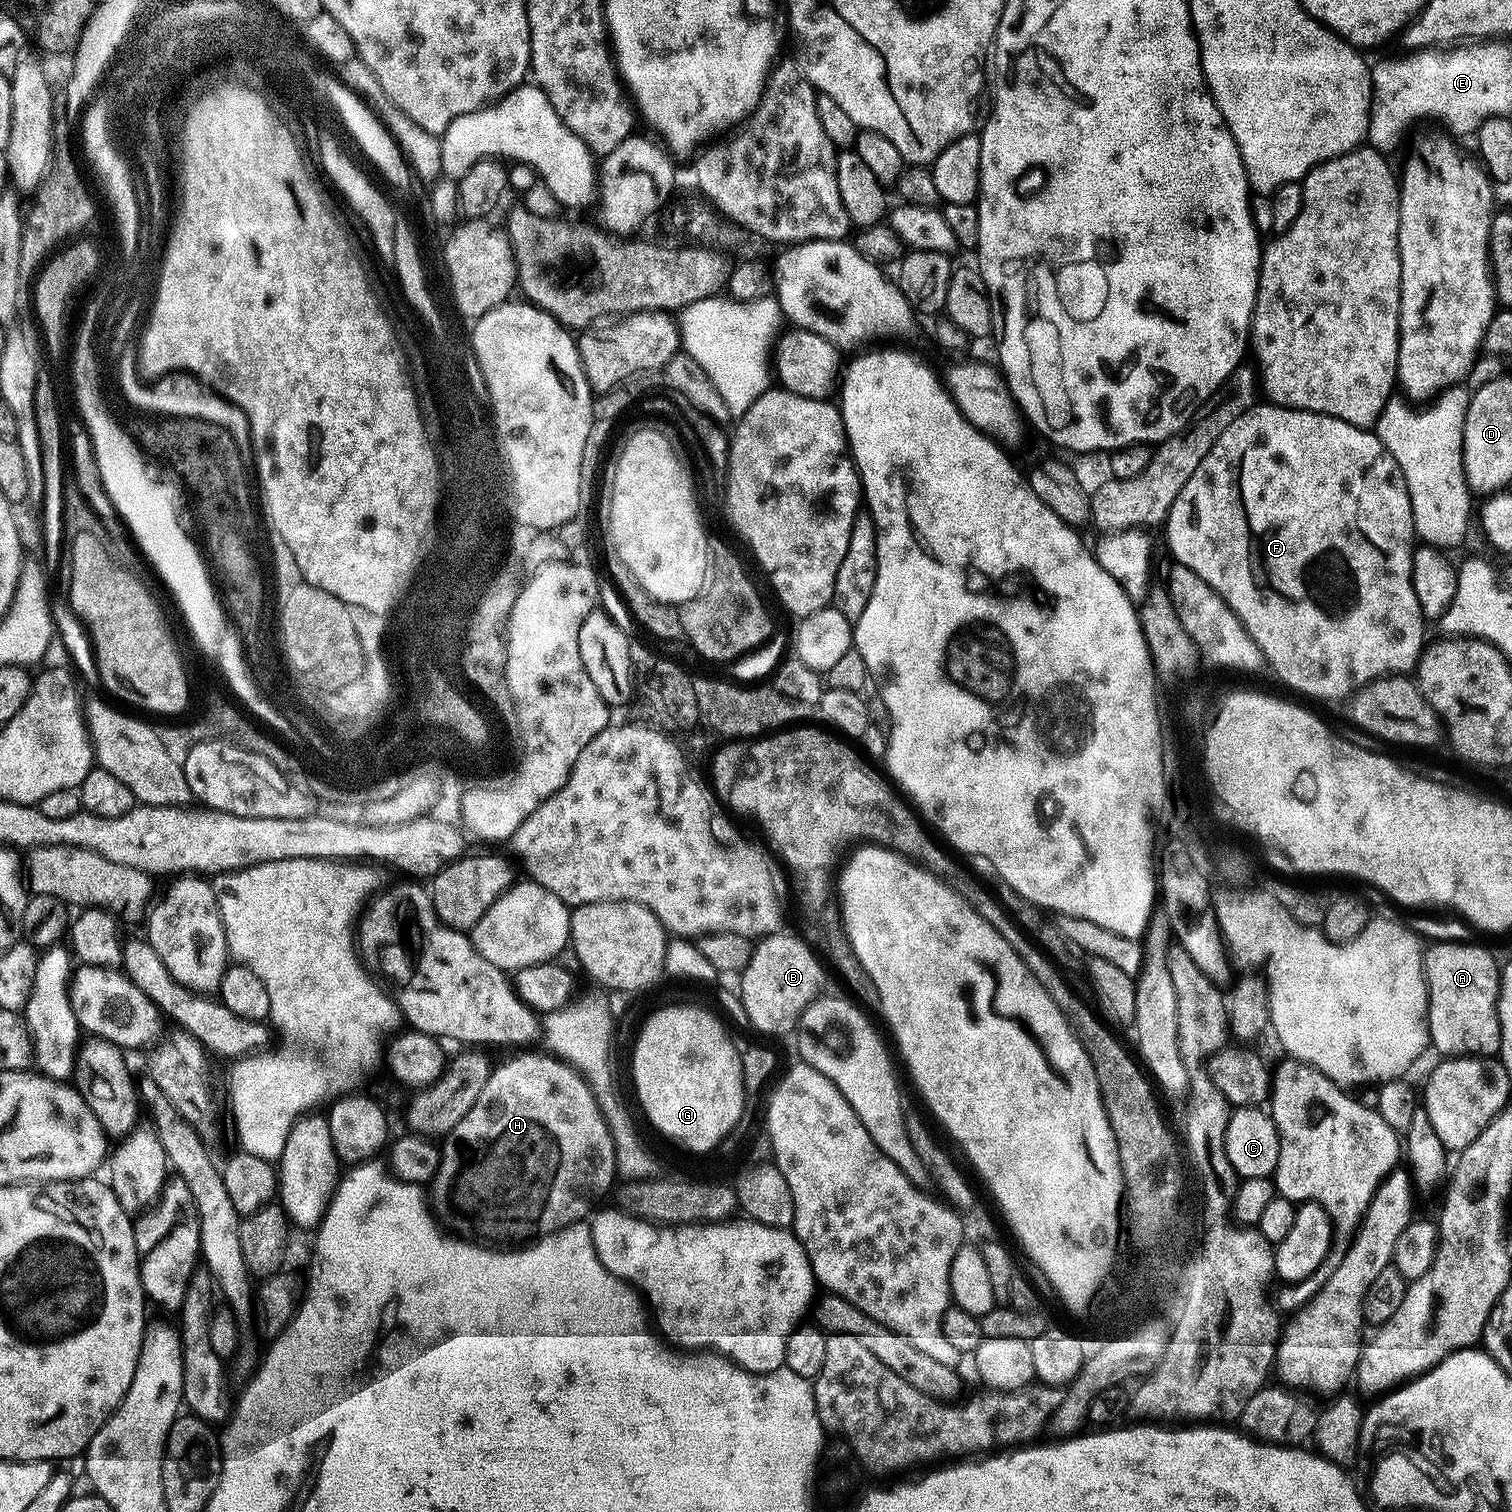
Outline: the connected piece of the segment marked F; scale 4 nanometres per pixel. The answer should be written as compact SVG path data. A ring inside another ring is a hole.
M1271 402L1257 403L1256 407L1246 410L1242 418L1234 418L1234 422L1222 430L1210 454L1202 458L1190 482L1182 486L1182 494L1174 498L1174 506L1168 511L1167 528L1168 548L1173 556L1171 559L1194 570L1202 582L1206 582L1222 597L1258 646L1266 664L1276 671L1282 683L1289 684L1294 691L1305 692L1316 700L1344 700L1351 692L1359 693L1381 678L1395 678L1411 673L1411 668L1413 671L1419 665L1420 653L1426 647L1426 621L1418 606L1418 594L1414 594L1412 581L1414 529L1410 494L1398 462L1394 462L1384 443L1376 437L1375 431L1350 426L1350 422L1342 422L1317 412L1284 408L1281 404Z

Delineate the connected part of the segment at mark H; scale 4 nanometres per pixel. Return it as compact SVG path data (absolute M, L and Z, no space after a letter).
M532 1050L521 1051L524 1052L521 1056L516 1056L513 1060L506 1061L505 1064L497 1063L493 1067L490 1078L482 1090L482 1094L478 1094L478 1102L474 1102L474 1106L470 1106L470 1114L466 1114L466 1118L462 1118L462 1122L458 1122L458 1126L454 1126L454 1130L448 1133L446 1139L443 1141L440 1168L436 1172L434 1181L437 1198L450 1211L456 1212L460 1208L460 1176L464 1179L465 1194L473 1196L476 1200L480 1200L476 1204L476 1208L480 1213L473 1218L472 1224L482 1235L489 1236L492 1240L508 1239L520 1240L516 1242L528 1242L533 1238L550 1236L557 1229L567 1228L570 1224L583 1221L601 1203L599 1200L607 1194L608 1187L612 1184L612 1179L617 1179L618 1176L614 1138L611 1136L611 1130L608 1129L608 1122L604 1118L604 1113L600 1110L600 1104L592 1092L591 1085L588 1084L588 1081L575 1067L569 1064L568 1061L561 1059L560 1056L556 1054L543 1056L540 1052L528 1051Z

